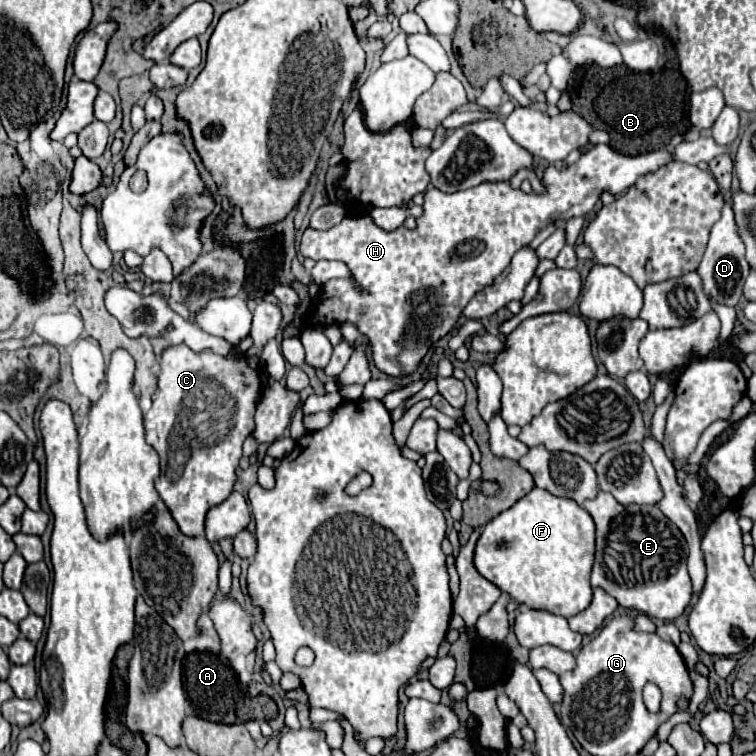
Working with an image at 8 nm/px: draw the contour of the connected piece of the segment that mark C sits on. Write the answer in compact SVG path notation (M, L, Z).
M184 343L180 345L168 345L162 355L160 355L160 373L158 373L158 395L154 399L154 405L152 409L144 415L144 427L146 427L146 441L156 449L156 453L160 455L160 477L158 477L158 483L156 483L156 489L160 493L160 497L164 499L166 507L170 509L174 521L178 523L180 531L184 535L204 535L204 521L206 521L206 513L210 507L222 503L234 489L234 483L236 483L236 467L238 467L238 461L242 457L242 443L244 439L254 431L254 411L256 411L256 403L260 399L260 393L262 393L262 387L264 387L264 379L262 379L262 373L254 367L250 367L246 363L246 357L222 357L222 355L216 355L212 353L210 349L204 349L202 353L194 353L190 347L186 347Z

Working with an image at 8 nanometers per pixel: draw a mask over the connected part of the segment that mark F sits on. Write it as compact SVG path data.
M534 487L510 509L494 517L476 545L474 565L480 575L518 603L562 617L584 611L592 601L590 571L594 563L594 521L574 499L556 497Z

